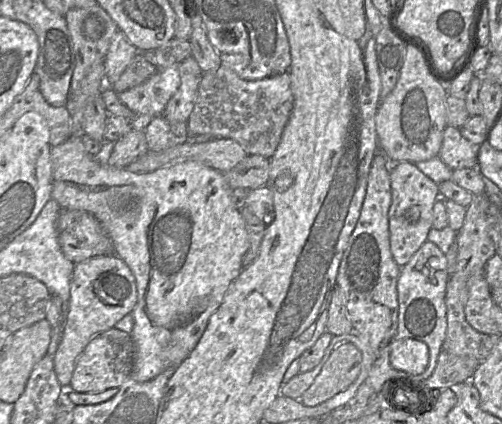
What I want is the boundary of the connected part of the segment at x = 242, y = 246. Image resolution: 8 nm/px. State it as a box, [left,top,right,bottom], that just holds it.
[50,136,249,382]

